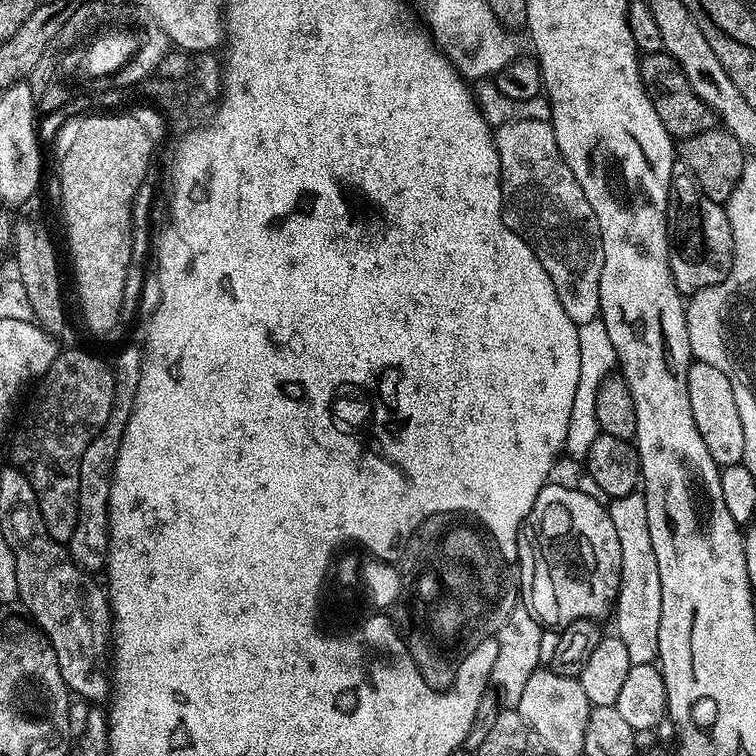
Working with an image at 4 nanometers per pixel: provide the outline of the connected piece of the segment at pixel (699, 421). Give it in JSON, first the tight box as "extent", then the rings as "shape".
{"extent":[687,360,745,467],"shape":[[[694,360],[688,365],[687,370],[687,396],[699,436],[717,467],[740,464],[744,458],[745,438],[742,434],[741,418],[738,417],[738,408],[734,403],[734,394],[726,376],[714,366]]]}

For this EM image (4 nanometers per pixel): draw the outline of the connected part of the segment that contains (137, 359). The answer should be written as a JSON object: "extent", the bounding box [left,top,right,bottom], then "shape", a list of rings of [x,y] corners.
{"extent":[66,348,144,573],"shape":[[[124,348],[116,356],[114,363],[114,379],[116,389],[112,399],[112,413],[103,430],[82,454],[78,465],[78,483],[76,494],[80,505],[80,513],[74,526],[74,534],[68,539],[66,551],[74,563],[85,573],[105,571],[108,563],[108,547],[110,546],[110,530],[108,529],[108,499],[112,485],[112,467],[116,465],[116,455],[122,442],[122,434],[128,425],[128,419],[134,406],[134,398],[138,390],[138,378],[142,374],[144,361],[141,349]]]}

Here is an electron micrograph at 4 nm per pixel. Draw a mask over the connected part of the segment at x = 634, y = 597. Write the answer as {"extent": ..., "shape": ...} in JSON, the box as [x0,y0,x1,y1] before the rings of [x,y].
{"extent":[607,490,662,665],"shape":[[[635,490],[626,494],[625,497],[613,499],[607,505],[607,509],[610,514],[610,522],[614,522],[618,542],[622,546],[620,585],[614,605],[614,617],[616,616],[614,635],[622,638],[622,643],[625,644],[633,665],[655,665],[658,654],[658,621],[662,618],[662,578],[658,578],[658,558],[654,558],[654,542],[650,542],[650,522],[646,522],[646,498],[643,491]]]}

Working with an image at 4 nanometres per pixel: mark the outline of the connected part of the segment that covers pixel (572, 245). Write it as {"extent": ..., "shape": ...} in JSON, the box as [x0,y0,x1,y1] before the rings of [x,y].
{"extent":[494,120,602,325],"shape":[[[510,120],[494,132],[500,159],[500,185],[504,221],[512,235],[520,236],[534,250],[546,270],[566,318],[576,325],[600,315],[602,246],[594,218],[578,178],[566,166],[549,121]]]}

